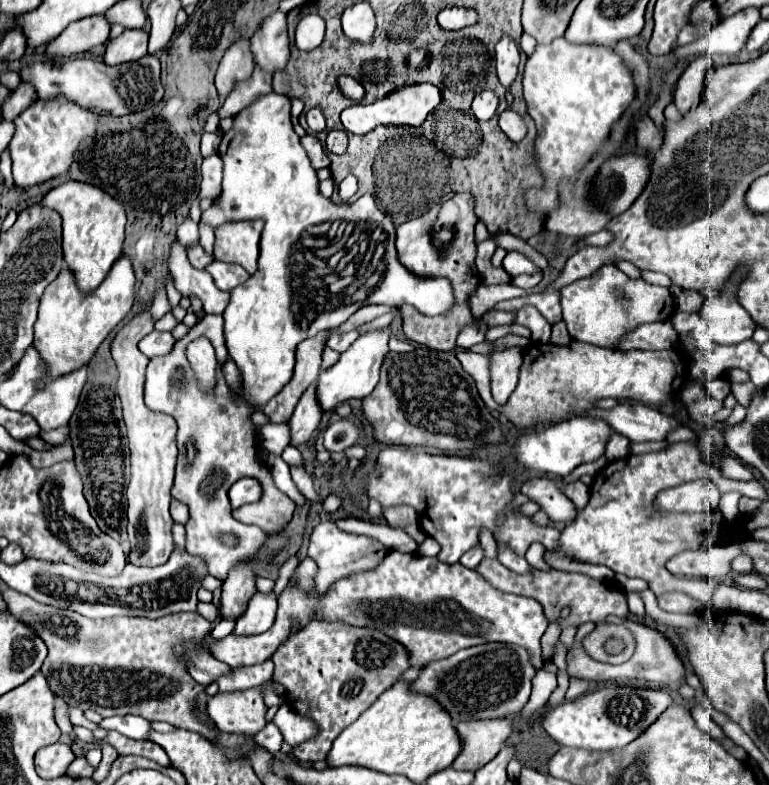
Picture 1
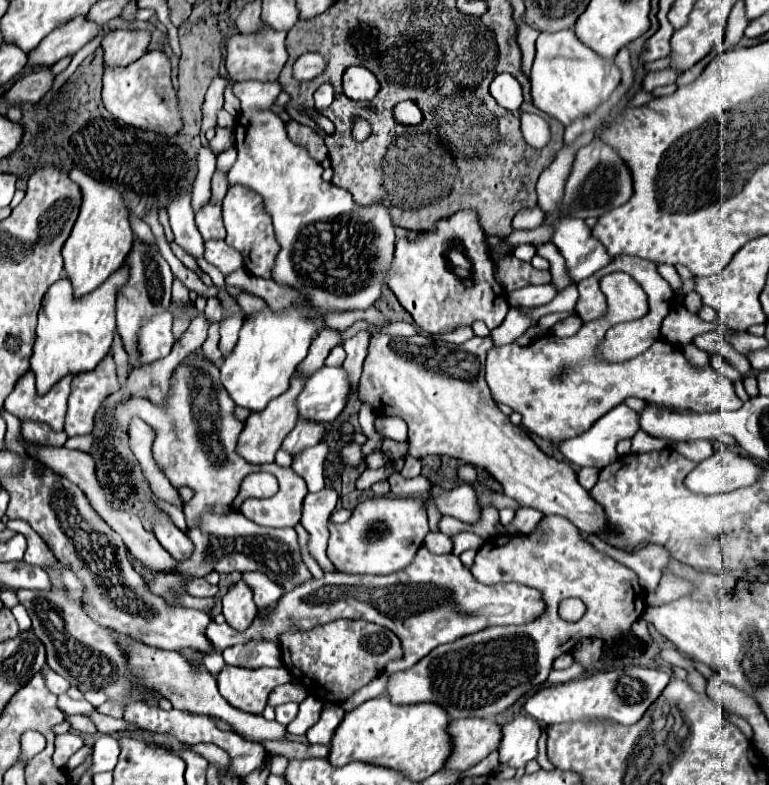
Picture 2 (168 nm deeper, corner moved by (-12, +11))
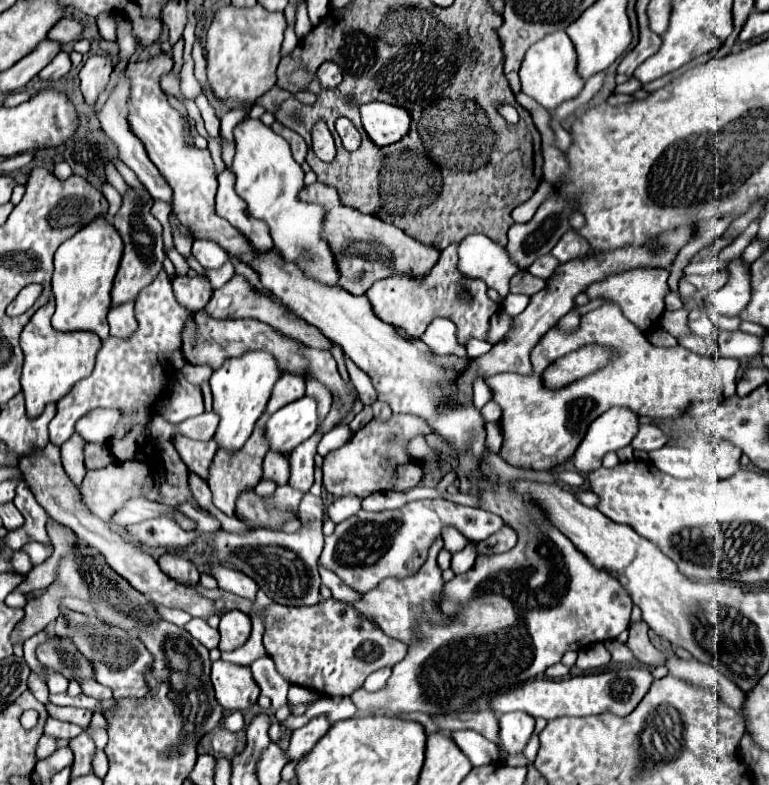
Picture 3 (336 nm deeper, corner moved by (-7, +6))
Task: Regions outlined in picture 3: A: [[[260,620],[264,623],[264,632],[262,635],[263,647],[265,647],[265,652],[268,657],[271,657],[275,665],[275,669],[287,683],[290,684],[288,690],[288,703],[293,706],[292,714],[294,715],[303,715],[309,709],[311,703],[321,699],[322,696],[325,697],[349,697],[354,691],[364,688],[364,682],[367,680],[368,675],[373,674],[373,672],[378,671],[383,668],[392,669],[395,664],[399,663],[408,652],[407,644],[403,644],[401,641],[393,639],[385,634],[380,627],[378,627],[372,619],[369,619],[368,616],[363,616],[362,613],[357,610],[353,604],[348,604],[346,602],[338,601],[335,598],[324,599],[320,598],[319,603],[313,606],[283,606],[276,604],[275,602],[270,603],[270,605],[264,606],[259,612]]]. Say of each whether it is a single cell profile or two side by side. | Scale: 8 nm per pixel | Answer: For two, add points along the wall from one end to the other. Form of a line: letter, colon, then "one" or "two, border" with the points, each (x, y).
A: two, border (290, 685), (298, 684), (307, 689), (310, 688), (321, 696)

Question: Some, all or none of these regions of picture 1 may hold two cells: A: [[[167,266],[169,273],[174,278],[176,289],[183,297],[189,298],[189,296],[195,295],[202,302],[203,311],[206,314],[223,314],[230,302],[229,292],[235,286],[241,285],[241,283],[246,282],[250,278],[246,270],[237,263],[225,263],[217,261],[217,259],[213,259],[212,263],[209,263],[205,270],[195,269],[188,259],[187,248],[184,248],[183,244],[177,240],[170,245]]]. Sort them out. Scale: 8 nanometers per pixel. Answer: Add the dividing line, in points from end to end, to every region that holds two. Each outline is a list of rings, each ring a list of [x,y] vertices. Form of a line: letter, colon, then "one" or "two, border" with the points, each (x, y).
A: two, border (205, 269), (212, 277), (213, 282), (228, 292)

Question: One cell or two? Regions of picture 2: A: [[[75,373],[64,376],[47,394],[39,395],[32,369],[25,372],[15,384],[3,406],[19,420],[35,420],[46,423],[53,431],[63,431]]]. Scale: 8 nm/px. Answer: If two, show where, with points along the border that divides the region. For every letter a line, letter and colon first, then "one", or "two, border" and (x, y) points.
A: one

